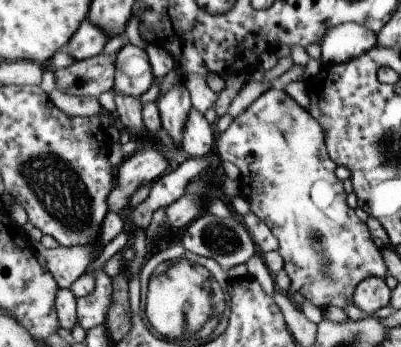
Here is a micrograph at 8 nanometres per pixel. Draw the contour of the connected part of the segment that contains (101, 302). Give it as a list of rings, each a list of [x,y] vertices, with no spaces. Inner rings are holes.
[[[103,268],[91,271],[94,276],[93,292],[78,295],[76,298],[76,324],[87,331],[90,327],[101,326],[105,323],[107,312],[107,292],[111,292],[111,280]]]

